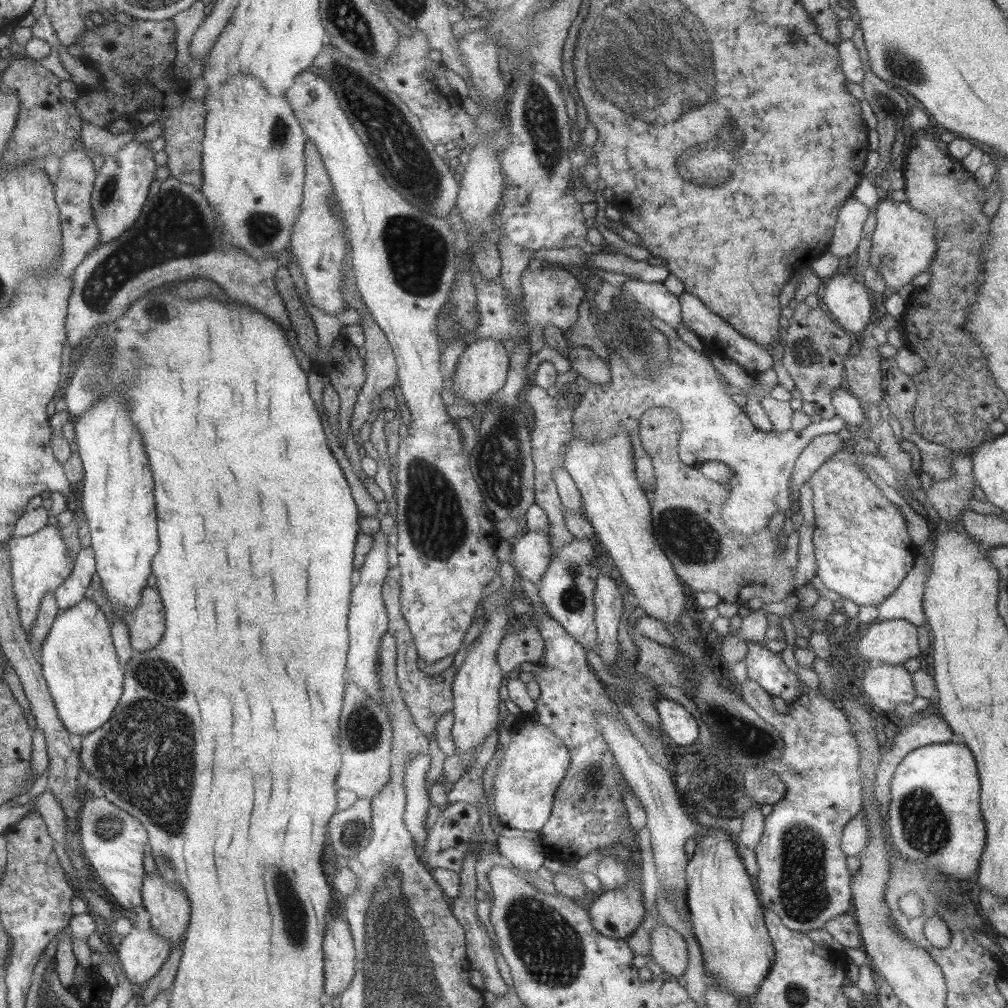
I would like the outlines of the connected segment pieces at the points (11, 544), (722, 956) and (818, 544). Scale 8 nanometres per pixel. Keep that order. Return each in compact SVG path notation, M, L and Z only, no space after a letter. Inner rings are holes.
M45 525L30 536L11 537L6 546L10 555L10 575L20 617L19 624L29 637L41 598L46 592L54 591L69 576L74 558L66 556L67 549L61 539L61 532L52 525Z
M722 829L717 830L719 833L696 837L693 856L687 861L685 867L685 900L689 911L689 921L702 952L704 975L711 977L719 989L733 995L735 999L753 1000L761 987L761 981L765 979L765 975L769 973L769 968L773 965L774 950L764 923L763 906L752 885L752 878L745 871L735 851L735 843L727 839Z
M830 458L807 480L811 489L814 526L811 532L816 556L815 577L858 607L877 607L912 569L917 547L912 544L901 511L881 495L861 466Z

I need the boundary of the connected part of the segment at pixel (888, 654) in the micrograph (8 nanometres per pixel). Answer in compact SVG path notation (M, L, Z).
M898 619L872 623L856 642L858 656L871 665L902 665L920 653L915 627L910 622Z

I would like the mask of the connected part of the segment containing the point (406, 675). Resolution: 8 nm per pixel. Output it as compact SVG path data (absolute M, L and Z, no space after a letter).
M391 567L386 574L383 581L381 590L381 601L388 617L388 625L386 632L392 634L396 644L396 677L397 684L399 685L399 692L401 698L407 707L407 710L411 713L413 722L417 725L417 728L427 737L431 734L434 736L435 723L437 719L445 714L452 712L453 700L452 700L452 682L456 677L456 671L453 667L447 667L444 671L440 672L439 676L427 676L422 673L416 663L416 648L414 640L408 624L404 620L400 612L400 570L396 567Z

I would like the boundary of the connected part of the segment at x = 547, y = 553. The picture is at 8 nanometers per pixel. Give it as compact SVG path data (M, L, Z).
M527 531L516 537L511 543L511 565L515 574L529 580L537 587L552 556L547 538L541 532Z

